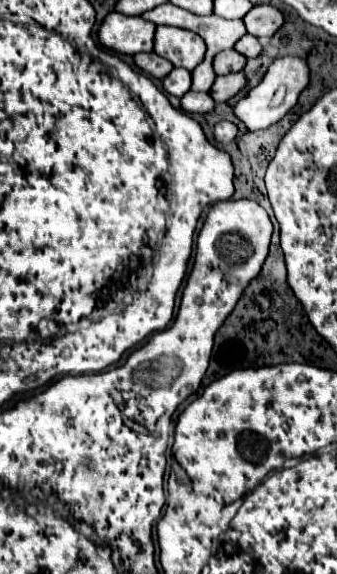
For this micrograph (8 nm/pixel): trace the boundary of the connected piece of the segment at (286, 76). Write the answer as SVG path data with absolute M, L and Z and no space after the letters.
M280 57L280 59L276 59L268 67L264 79L256 87L252 87L242 101L238 101L238 105L234 107L236 117L240 121L244 121L250 131L268 129L270 125L278 123L296 105L298 95L308 85L308 77L310 77L310 67L300 57Z

